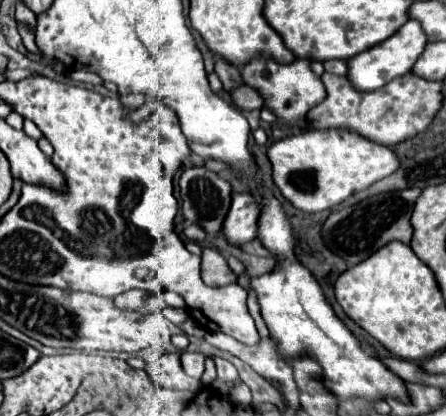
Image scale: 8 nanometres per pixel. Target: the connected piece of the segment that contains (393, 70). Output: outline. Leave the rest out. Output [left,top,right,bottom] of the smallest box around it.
[349,20,427,90]

